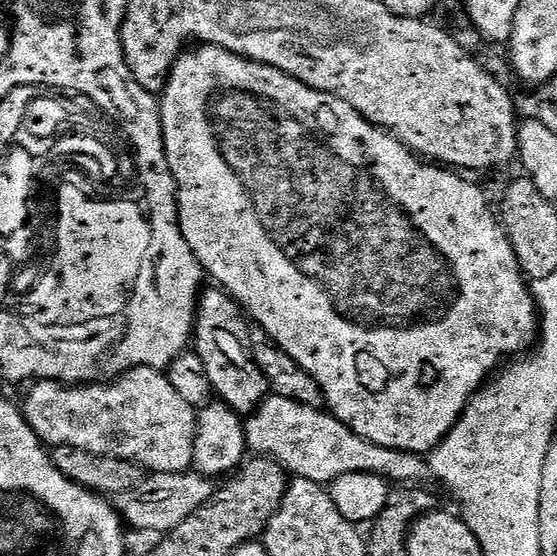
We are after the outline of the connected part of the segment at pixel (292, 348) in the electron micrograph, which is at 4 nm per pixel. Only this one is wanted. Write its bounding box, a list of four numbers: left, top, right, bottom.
[158,45,538,456]

